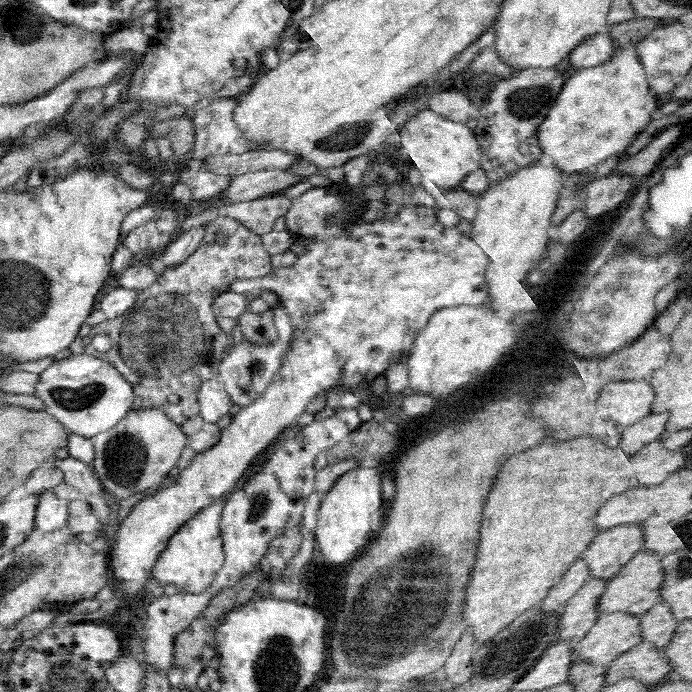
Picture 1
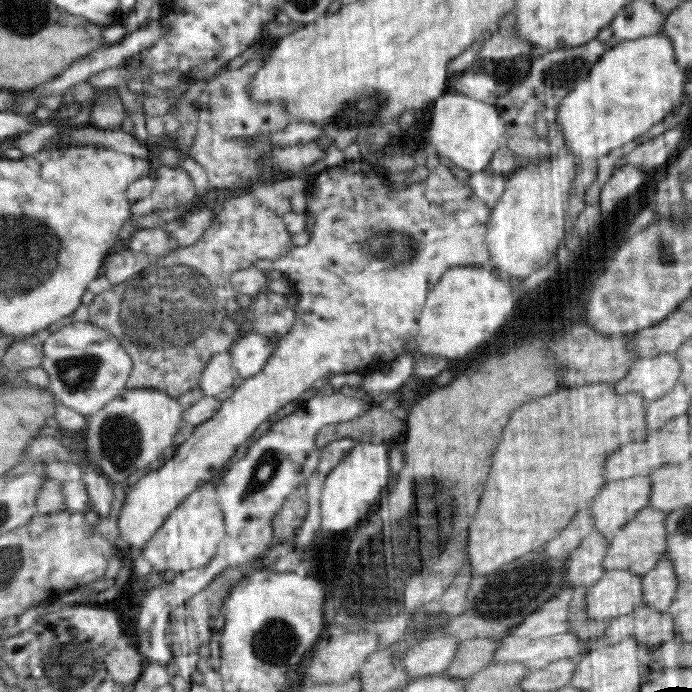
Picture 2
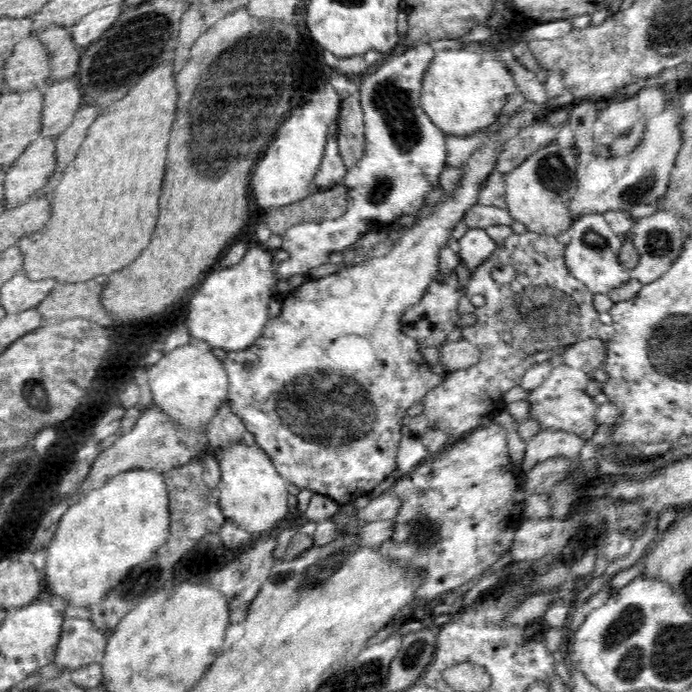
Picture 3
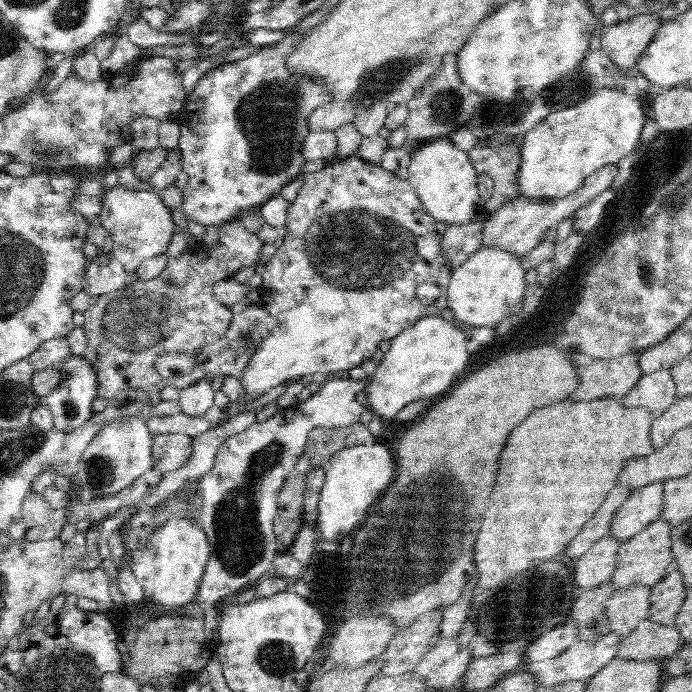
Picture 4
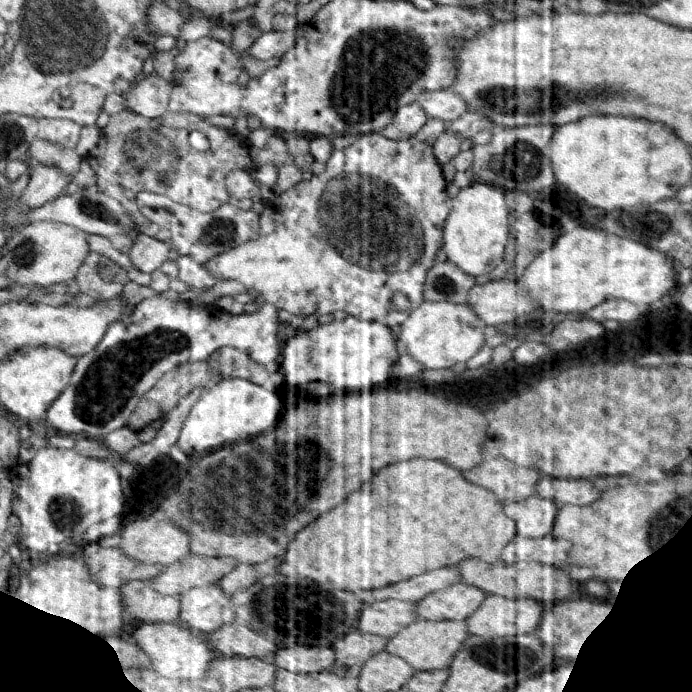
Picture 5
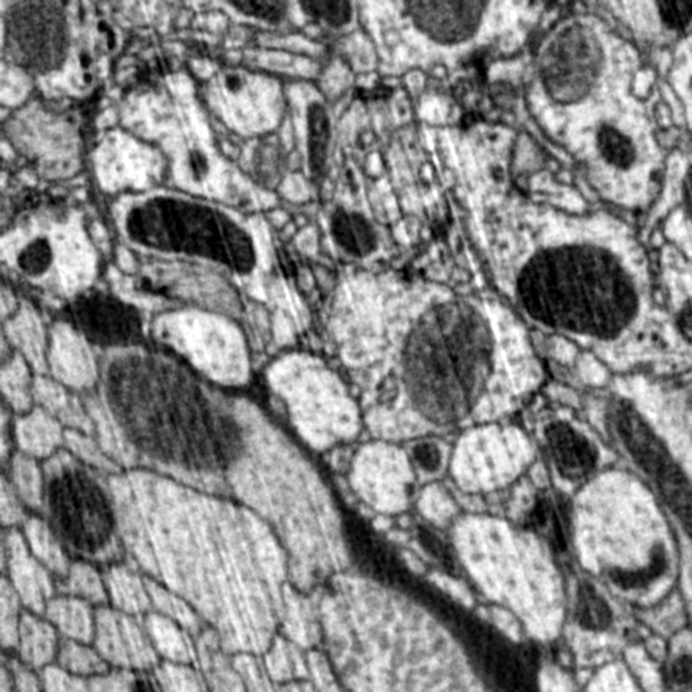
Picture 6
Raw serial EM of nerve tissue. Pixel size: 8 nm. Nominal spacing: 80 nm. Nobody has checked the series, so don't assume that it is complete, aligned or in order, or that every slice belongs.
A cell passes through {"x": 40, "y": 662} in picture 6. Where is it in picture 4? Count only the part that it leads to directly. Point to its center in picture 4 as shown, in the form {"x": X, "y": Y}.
{"x": 650, "y": 641}

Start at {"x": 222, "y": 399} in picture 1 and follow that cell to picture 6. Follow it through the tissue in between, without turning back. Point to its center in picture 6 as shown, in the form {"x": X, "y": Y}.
{"x": 295, "y": 189}

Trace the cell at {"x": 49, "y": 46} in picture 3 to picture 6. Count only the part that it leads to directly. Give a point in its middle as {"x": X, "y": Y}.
{"x": 83, "y": 582}

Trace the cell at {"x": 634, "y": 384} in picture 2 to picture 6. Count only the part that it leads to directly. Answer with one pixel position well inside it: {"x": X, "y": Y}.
{"x": 283, "y": 664}

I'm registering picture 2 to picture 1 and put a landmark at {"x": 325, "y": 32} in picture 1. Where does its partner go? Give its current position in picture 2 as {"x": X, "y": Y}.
{"x": 346, "y": 34}

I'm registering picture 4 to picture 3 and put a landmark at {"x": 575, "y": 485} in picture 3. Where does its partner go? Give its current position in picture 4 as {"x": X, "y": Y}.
{"x": 131, "y": 141}

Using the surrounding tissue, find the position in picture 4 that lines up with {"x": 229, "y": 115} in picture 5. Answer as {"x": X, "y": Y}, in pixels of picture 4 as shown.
{"x": 178, "y": 242}

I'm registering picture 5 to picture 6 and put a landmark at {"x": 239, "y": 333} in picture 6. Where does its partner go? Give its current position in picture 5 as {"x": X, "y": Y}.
{"x": 236, "y": 383}

